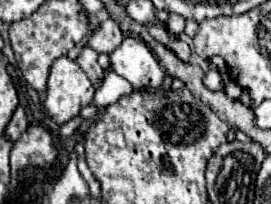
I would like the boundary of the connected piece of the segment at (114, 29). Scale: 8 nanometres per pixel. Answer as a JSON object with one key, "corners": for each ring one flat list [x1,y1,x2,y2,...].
{"corners":[[107,19,107,21,101,21,99,27,87,37,85,45,95,49,97,53,113,53,121,41,123,41,123,35,119,25,113,19]]}

